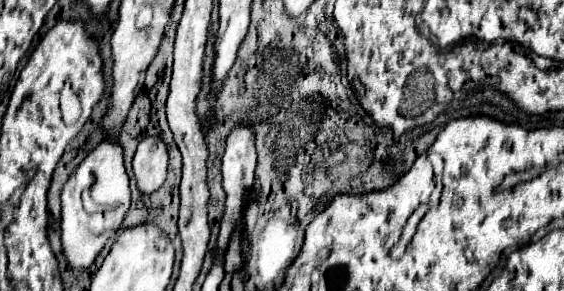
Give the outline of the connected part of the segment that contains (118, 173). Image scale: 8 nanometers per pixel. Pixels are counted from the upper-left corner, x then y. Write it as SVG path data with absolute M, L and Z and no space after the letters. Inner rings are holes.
M104 139L78 165L78 169L72 173L72 177L68 179L68 183L66 183L64 191L62 191L62 249L64 249L64 255L66 255L68 263L70 263L70 267L90 267L94 263L96 255L102 251L102 247L110 239L110 235L120 229L128 207L130 207L130 191L128 191L128 175L126 175L126 169L124 169L122 147L118 143L110 143L110 139ZM84 189L90 191L90 197L98 205L98 211L94 211L94 213L86 211L84 199L82 199Z

